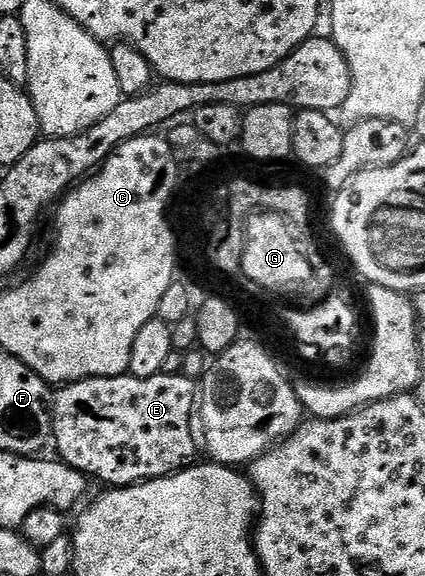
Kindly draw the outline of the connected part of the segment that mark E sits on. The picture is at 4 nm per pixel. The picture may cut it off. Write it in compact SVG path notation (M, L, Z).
M129 372L126 374L122 374L121 376L117 376L116 378L86 378L85 380L81 380L80 382L69 382L58 387L59 390L56 392L54 391L53 397L50 399L51 404L51 437L53 439L53 446L56 446L59 449L58 457L62 459L62 461L66 462L67 465L73 467L74 470L80 470L82 474L87 475L88 479L94 480L95 478L99 482L107 482L103 483L106 484L108 487L111 488L118 488L120 486L136 486L138 482L148 482L149 480L157 480L158 478L167 478L171 474L175 474L178 470L185 470L188 466L192 465L196 461L195 458L195 438L197 442L197 434L191 431L191 416L193 420L193 415L196 413L197 410L197 386L192 379L187 378L181 373L177 374L165 374L161 373L157 376L149 376L148 378L134 378Z

